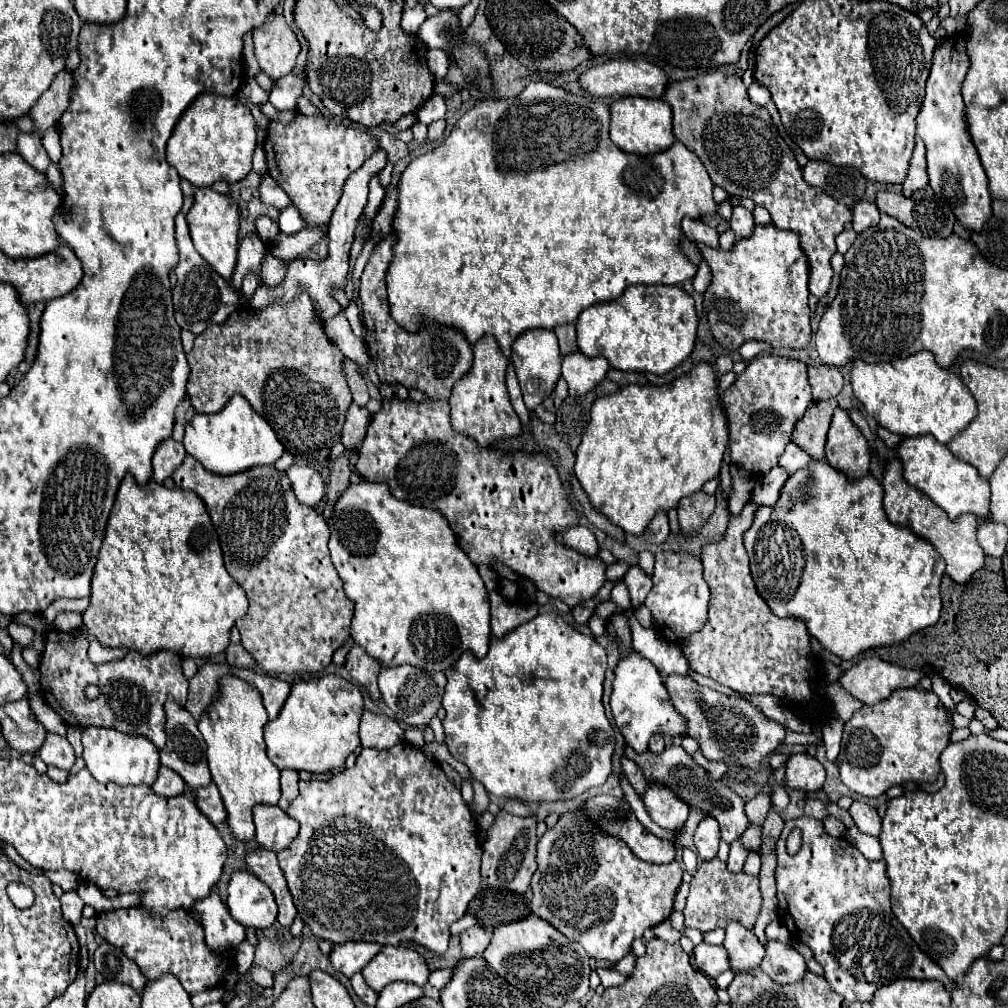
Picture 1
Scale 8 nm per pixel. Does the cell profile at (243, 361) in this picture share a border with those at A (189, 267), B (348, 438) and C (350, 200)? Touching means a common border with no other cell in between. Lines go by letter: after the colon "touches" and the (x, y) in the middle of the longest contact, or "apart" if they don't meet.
A: touches (221, 322)
B: touches (344, 420)
C: touches (290, 301)

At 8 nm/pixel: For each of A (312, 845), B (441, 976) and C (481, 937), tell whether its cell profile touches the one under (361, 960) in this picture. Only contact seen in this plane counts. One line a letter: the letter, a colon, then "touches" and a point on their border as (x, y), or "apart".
A: touches (358, 941)
B: apart
C: apart

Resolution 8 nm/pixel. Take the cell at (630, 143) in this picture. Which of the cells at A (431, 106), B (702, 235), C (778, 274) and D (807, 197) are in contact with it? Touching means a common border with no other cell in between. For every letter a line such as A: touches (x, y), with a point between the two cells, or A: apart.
A: apart
B: apart
C: apart
D: touches (672, 116)

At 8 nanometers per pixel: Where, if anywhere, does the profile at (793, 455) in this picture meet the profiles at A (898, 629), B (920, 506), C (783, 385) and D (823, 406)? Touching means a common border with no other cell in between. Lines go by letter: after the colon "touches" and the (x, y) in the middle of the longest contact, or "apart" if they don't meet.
A: touches (804, 467)
B: apart
C: touches (783, 451)
D: touches (804, 449)

